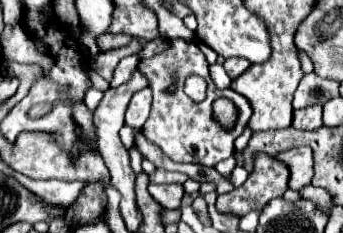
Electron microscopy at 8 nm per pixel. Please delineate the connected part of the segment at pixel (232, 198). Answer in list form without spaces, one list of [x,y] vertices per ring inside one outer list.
[[[257,154],[255,170],[249,174],[243,186],[219,195],[216,208],[221,213],[245,216],[251,210],[263,210],[263,206],[273,200],[281,198],[289,188],[289,169],[286,164],[271,156]]]

